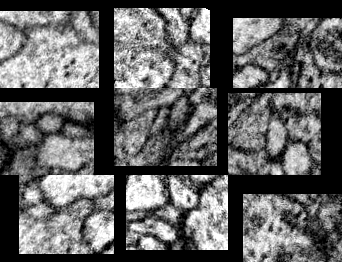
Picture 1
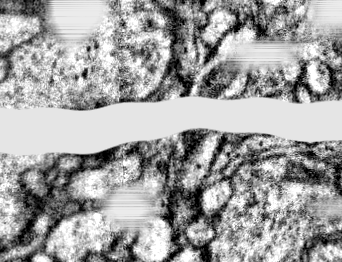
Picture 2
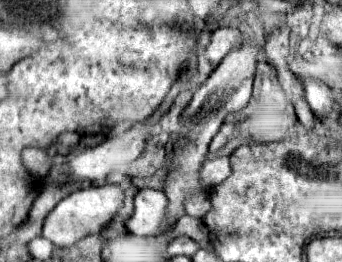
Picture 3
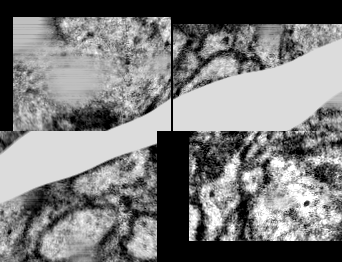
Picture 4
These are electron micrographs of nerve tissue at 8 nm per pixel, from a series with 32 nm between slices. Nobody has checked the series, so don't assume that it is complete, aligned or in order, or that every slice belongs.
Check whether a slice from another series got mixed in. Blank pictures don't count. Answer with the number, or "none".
none

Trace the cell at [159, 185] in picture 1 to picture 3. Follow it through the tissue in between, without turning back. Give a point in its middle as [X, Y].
[150, 205]

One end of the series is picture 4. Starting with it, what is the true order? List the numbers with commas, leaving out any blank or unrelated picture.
4, 3, 2, 1

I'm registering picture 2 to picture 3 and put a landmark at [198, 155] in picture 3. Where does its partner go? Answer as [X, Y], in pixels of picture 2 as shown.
[200, 178]

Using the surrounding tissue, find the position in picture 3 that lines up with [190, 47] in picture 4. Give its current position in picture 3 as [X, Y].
[200, 46]

